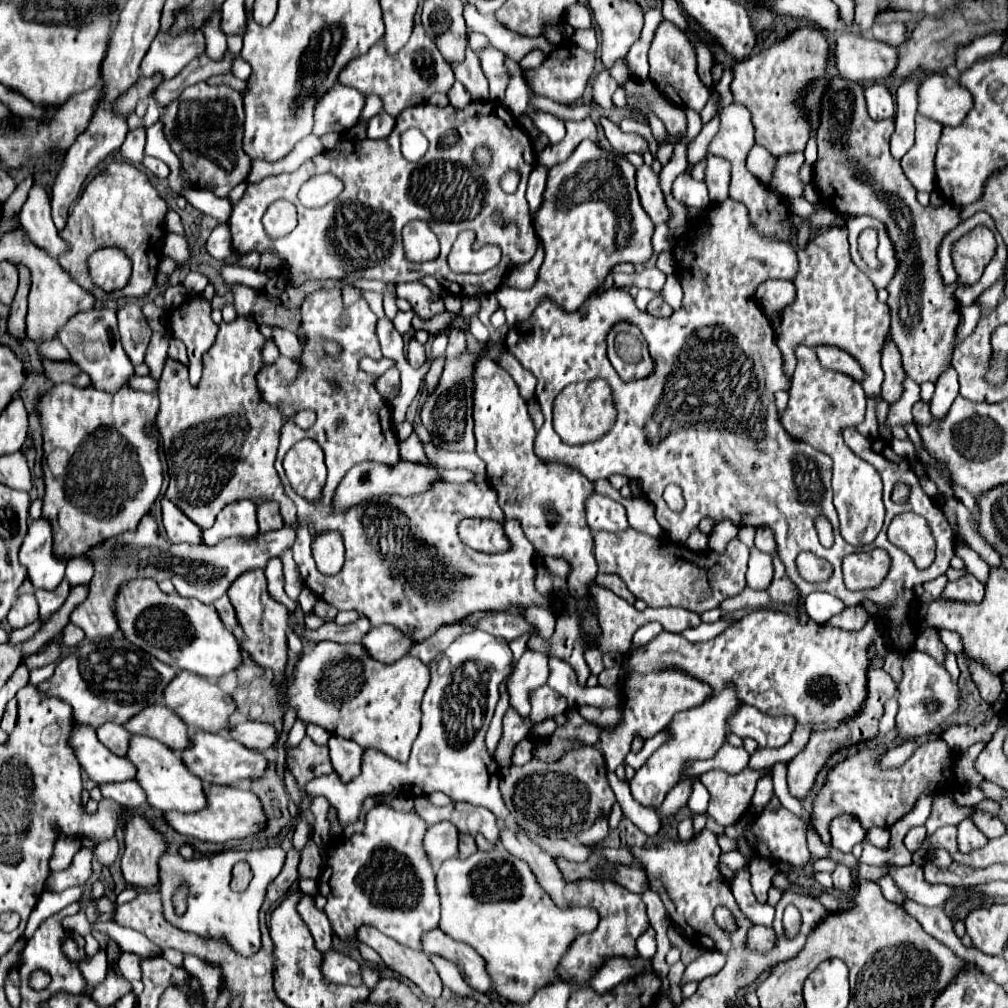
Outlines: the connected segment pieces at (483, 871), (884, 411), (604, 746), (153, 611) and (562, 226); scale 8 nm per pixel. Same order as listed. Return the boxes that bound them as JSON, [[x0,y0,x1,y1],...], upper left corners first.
[[438,847,598,1003],[776,229,890,435],[598,667,712,771],[116,579,242,681],[496,141,654,327]]

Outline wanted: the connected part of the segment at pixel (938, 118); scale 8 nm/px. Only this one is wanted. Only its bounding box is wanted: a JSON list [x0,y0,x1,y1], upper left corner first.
[918,73,970,125]

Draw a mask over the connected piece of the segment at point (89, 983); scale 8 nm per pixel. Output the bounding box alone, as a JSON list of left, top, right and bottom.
[80,949,108,995]

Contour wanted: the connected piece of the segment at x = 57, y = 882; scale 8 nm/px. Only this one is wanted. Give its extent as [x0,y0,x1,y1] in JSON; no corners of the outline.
[46,847,92,891]

